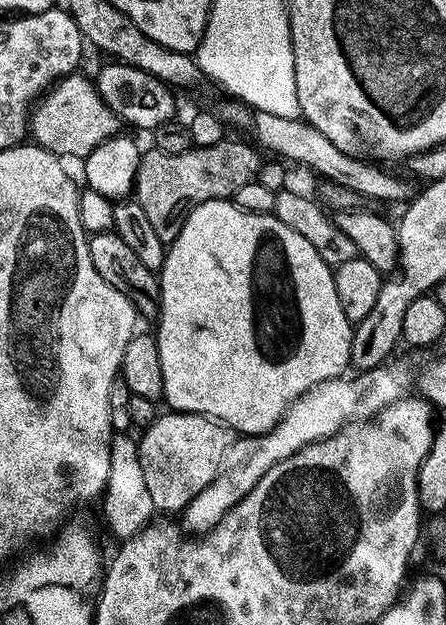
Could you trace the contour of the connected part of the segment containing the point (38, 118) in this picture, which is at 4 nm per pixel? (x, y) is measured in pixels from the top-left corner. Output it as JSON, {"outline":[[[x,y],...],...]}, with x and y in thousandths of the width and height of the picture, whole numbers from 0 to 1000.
{"outline":[[[184,115],[155,118],[123,131],[85,158],[63,190],[63,214],[74,232],[96,234],[126,248],[150,246],[152,251],[175,256],[195,253],[217,234],[233,230],[238,221],[253,221],[267,208],[269,197],[251,173],[233,166],[209,130],[200,123],[193,126]]]}

